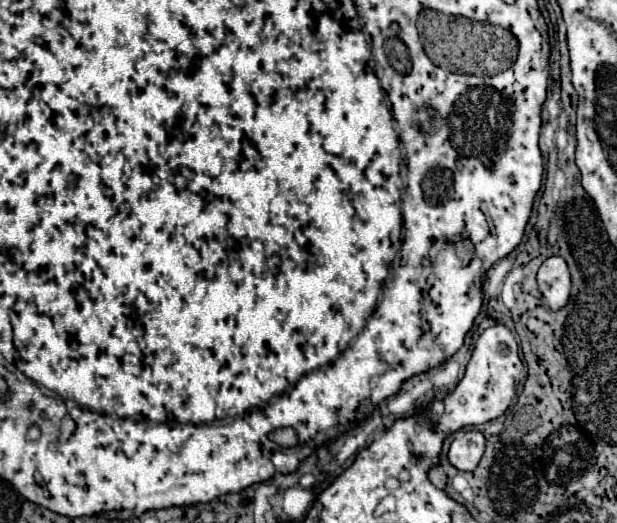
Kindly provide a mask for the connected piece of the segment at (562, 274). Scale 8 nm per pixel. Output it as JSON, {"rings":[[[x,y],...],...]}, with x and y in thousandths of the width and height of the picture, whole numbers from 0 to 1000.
{"rings":[[[891,489],[872,516],[872,551],[891,593],[908,593],[924,570],[924,520],[908,489]]]}

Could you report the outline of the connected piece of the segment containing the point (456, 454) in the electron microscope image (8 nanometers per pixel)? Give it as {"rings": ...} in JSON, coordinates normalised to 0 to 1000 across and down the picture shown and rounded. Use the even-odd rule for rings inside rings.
{"rings":[[[775,822],[749,826],[733,845],[726,876],[742,899],[768,899],[784,868],[784,857],[788,857],[788,841],[784,841],[781,826],[775,826]]]}

